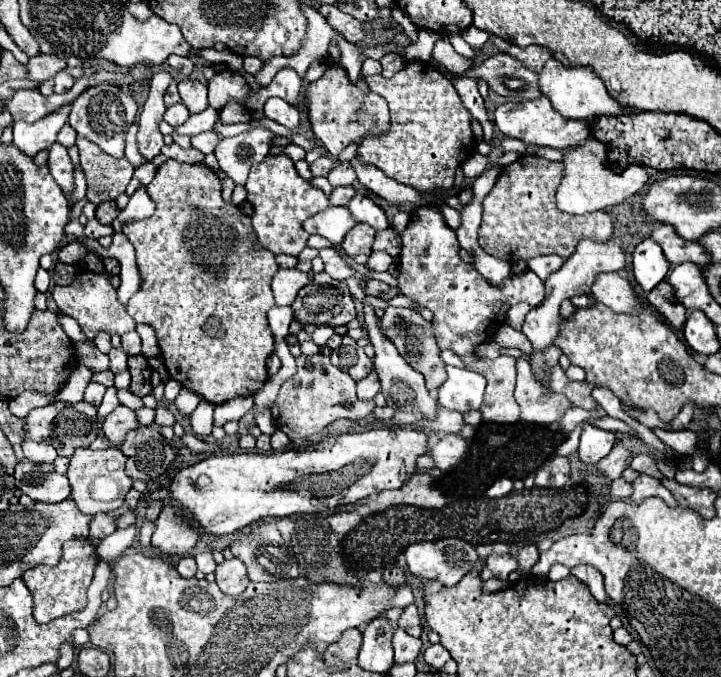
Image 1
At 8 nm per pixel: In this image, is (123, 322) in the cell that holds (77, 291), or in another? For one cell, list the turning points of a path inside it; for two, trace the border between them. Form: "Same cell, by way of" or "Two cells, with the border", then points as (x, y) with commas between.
Same cell, by way of (98, 310)

